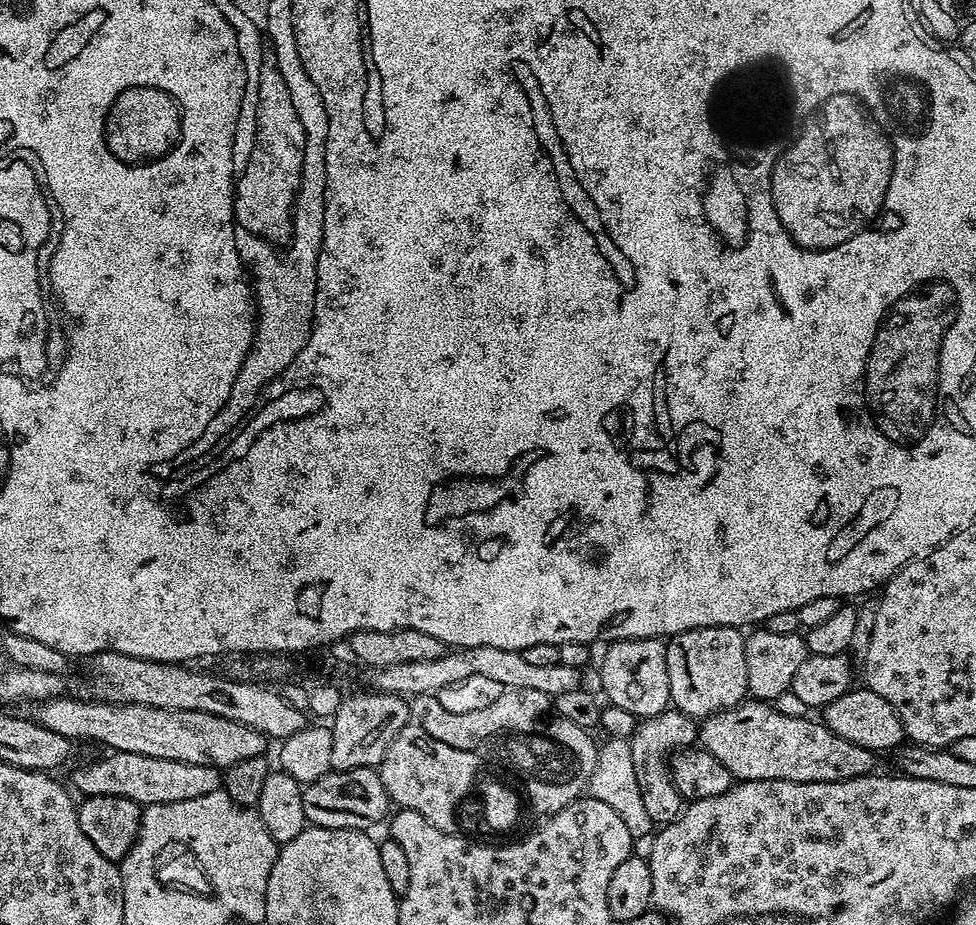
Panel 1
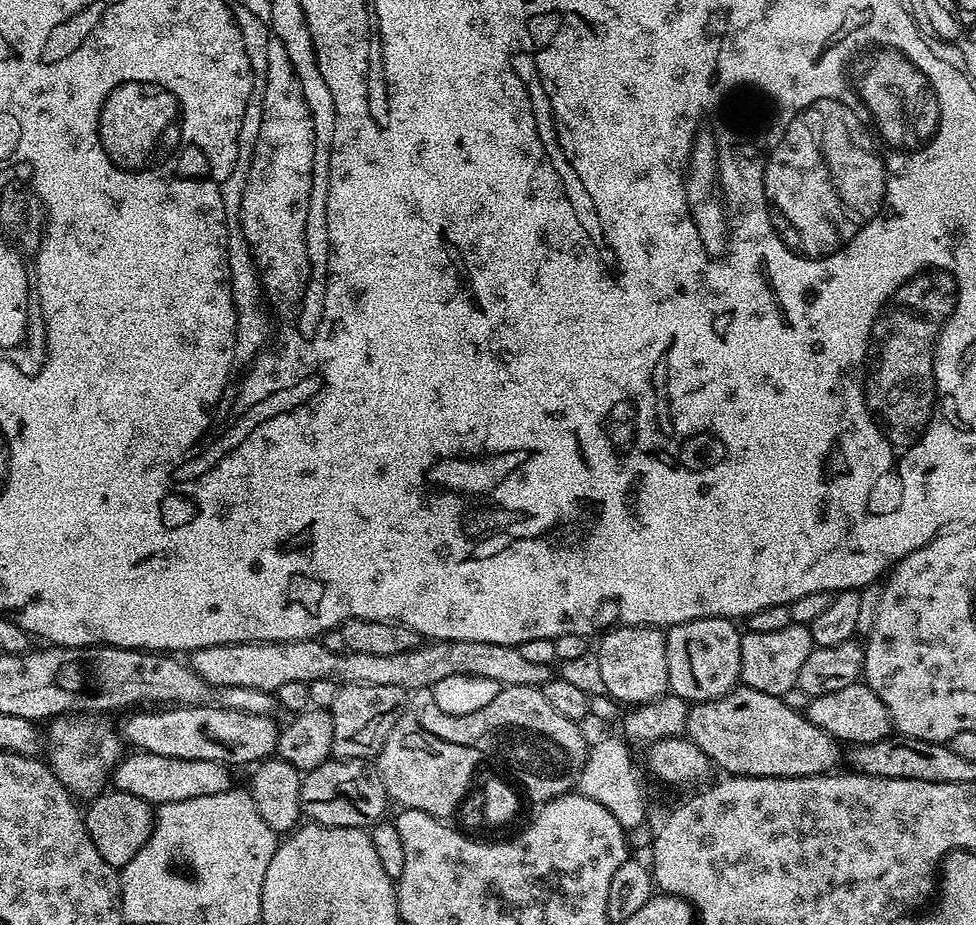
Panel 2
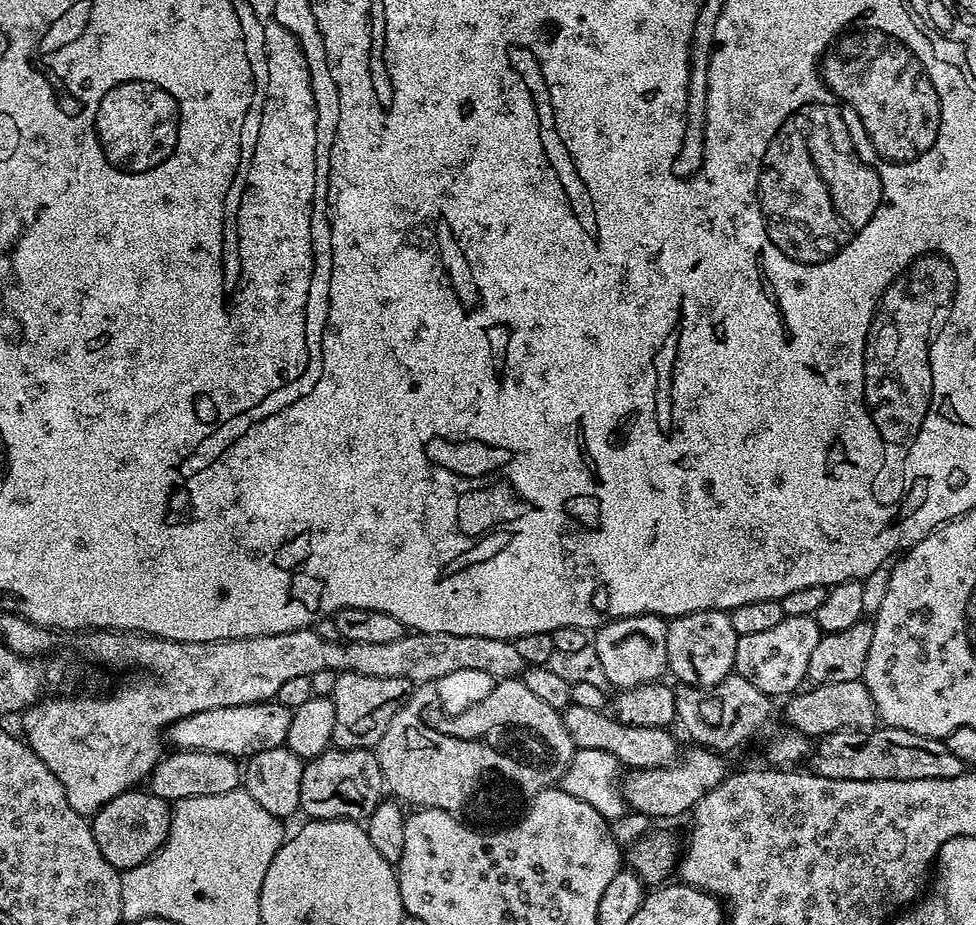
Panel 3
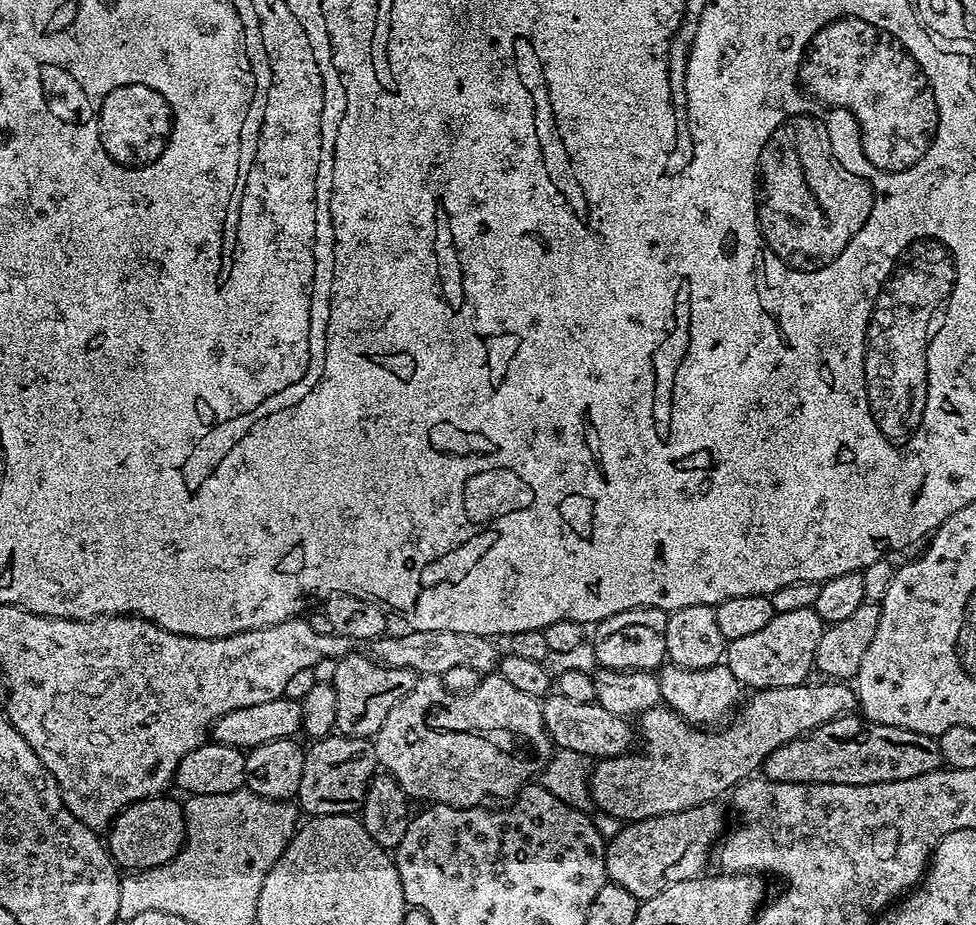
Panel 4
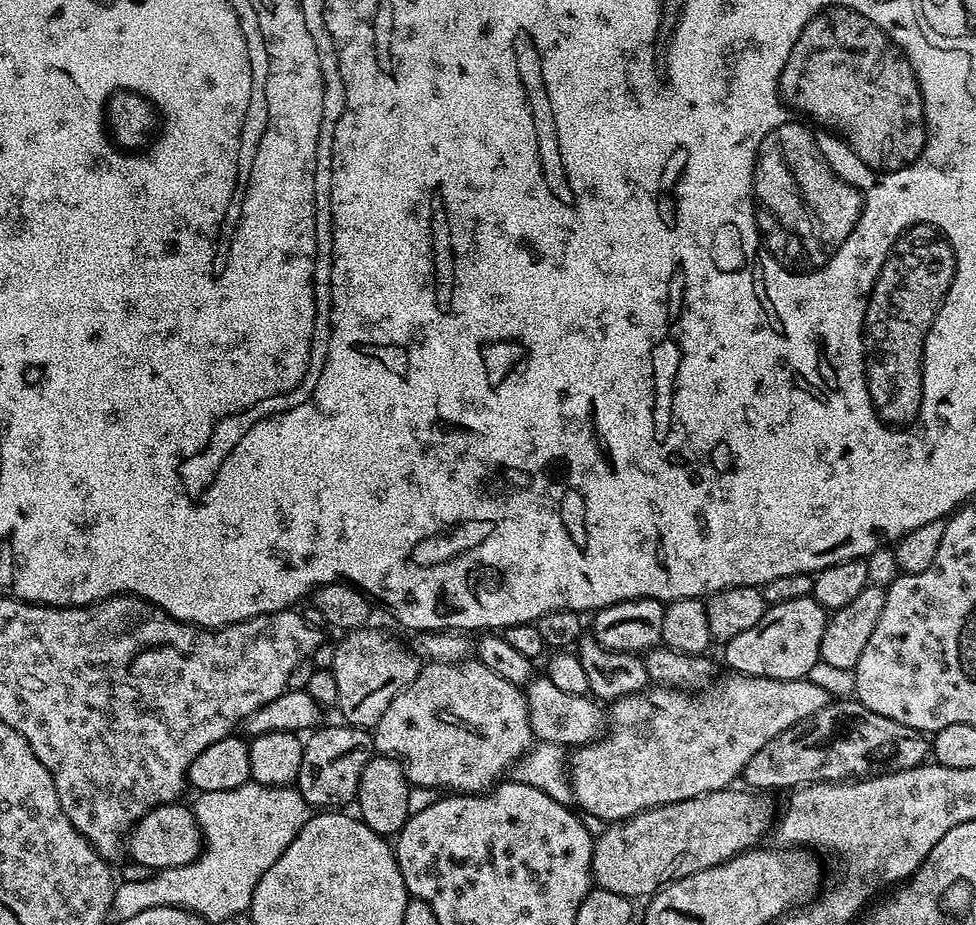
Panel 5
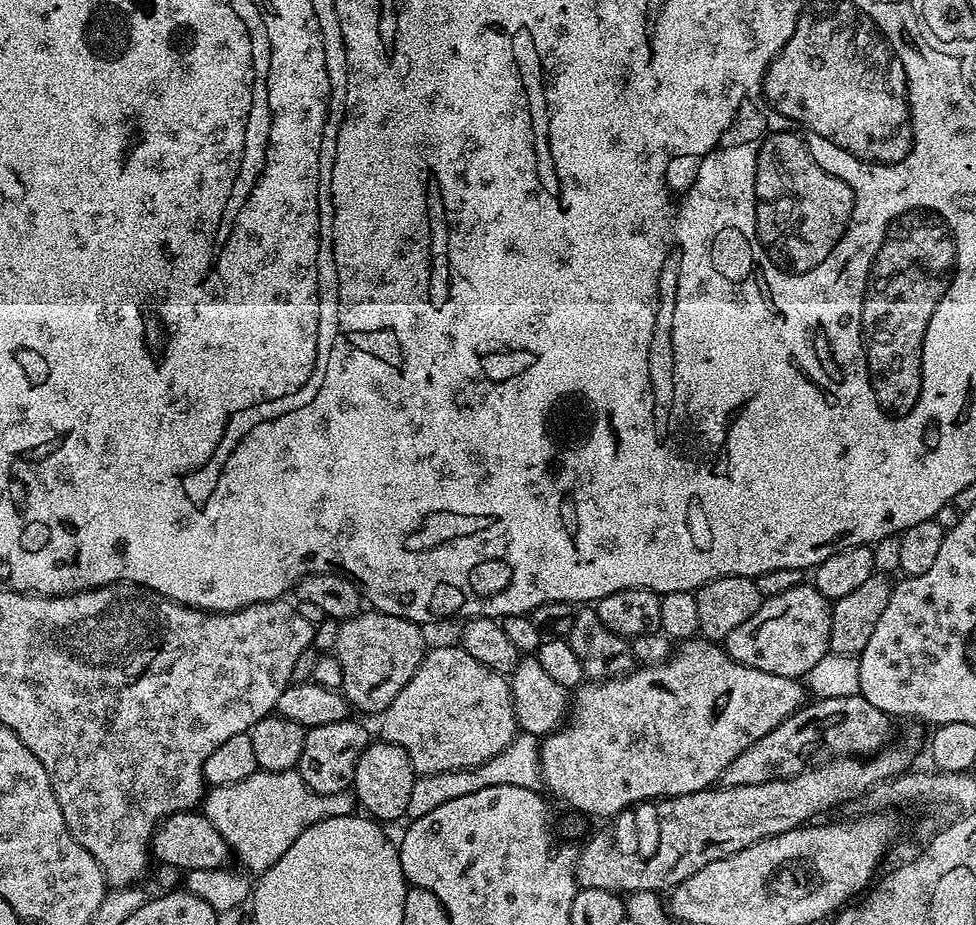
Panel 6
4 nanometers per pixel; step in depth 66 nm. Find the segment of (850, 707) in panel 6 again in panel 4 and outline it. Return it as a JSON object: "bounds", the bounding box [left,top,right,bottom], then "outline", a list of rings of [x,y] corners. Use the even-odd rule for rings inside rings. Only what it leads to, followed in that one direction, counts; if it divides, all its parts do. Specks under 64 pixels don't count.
{"bounds":[762,715,944,786],"outline":[[[863,715],[839,716],[774,750],[762,765],[763,779],[795,784],[841,784],[842,786],[866,786],[882,782],[902,782],[906,778],[918,778],[930,774],[944,764],[940,741],[937,737],[918,734],[902,726],[886,726],[876,720],[866,720]]]}

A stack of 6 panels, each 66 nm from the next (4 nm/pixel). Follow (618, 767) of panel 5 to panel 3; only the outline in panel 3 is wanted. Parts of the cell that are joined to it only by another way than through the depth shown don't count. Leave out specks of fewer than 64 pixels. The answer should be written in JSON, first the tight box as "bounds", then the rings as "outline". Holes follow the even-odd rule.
{"bounds":[622,679,877,816],"outline":[[[863,679],[854,682],[830,682],[809,687],[809,692],[800,690],[787,701],[784,716],[788,719],[787,727],[794,732],[801,732],[809,738],[819,738],[831,732],[849,730],[871,730],[877,727],[876,707],[870,698],[870,692]],[[689,747],[684,757],[667,768],[638,768],[627,773],[622,780],[625,805],[644,816],[680,816],[691,813],[698,801],[724,781],[730,768],[724,765],[725,757],[710,748]]]}

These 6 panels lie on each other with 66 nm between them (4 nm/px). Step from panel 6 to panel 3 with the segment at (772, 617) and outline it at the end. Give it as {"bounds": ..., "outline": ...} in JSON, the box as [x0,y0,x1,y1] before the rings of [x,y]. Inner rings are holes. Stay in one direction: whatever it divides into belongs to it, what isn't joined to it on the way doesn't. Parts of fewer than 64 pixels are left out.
{"bounds":[734,616,821,698],"outline":[[[785,616],[778,626],[770,626],[770,630],[741,636],[734,650],[735,675],[746,678],[746,682],[770,698],[787,697],[803,685],[800,683],[808,680],[810,654],[814,646],[818,646],[821,635],[815,616]]]}

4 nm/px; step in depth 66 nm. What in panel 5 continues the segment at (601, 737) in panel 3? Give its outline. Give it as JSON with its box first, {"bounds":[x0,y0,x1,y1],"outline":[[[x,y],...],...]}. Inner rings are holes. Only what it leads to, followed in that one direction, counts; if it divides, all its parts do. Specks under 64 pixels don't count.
{"bounds":[526,674,605,750],"outline":[[[546,674],[537,675],[528,681],[526,695],[532,735],[537,741],[556,743],[565,749],[575,750],[581,744],[591,744],[605,735],[605,709],[603,712],[600,709],[603,707],[591,695],[566,694],[566,690],[558,690],[558,686],[554,686]]]}

